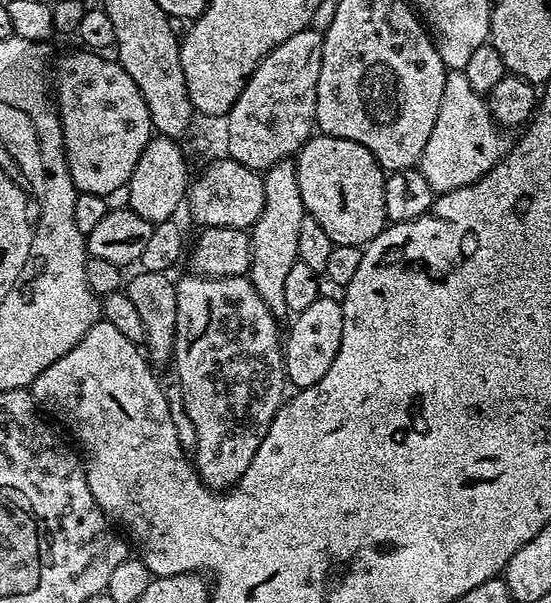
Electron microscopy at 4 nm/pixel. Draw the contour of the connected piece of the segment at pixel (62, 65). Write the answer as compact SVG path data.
M80 49L81 51L69 51L57 64L53 67L53 75L51 71L51 91L57 94L57 107L55 106L55 114L61 120L61 136L63 137L63 145L65 146L65 160L69 166L71 173L71 181L75 184L78 192L86 191L87 193L95 193L96 195L112 196L112 191L117 191L126 186L131 177L131 173L135 169L135 165L139 161L139 157L143 153L143 149L149 144L149 140L154 138L155 132L153 122L147 113L147 105L143 101L143 93L139 93L139 85L135 85L135 81L131 81L131 77L121 68L121 64L116 58L106 57L104 54L98 53L92 49Z

